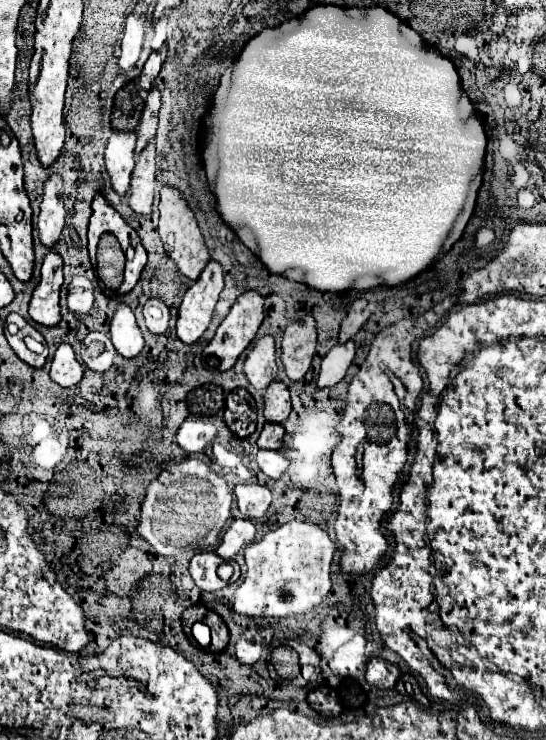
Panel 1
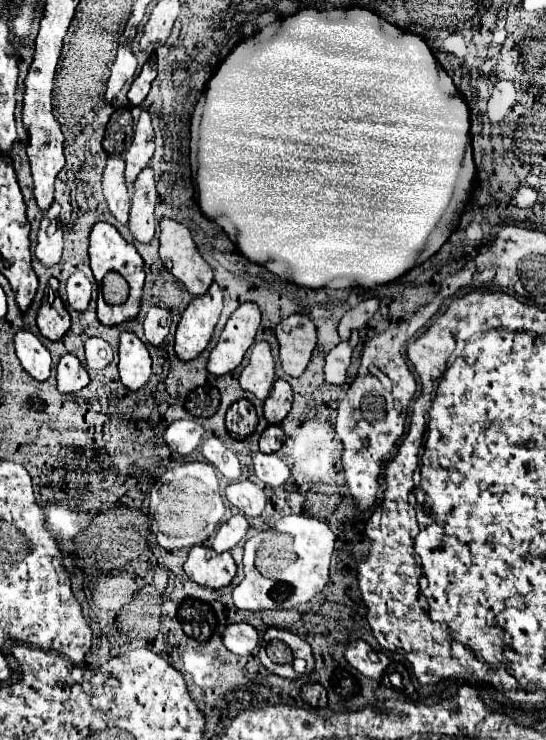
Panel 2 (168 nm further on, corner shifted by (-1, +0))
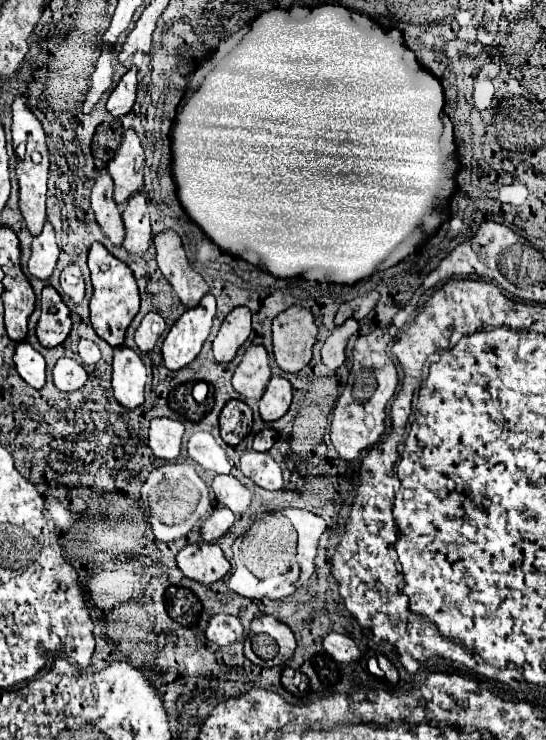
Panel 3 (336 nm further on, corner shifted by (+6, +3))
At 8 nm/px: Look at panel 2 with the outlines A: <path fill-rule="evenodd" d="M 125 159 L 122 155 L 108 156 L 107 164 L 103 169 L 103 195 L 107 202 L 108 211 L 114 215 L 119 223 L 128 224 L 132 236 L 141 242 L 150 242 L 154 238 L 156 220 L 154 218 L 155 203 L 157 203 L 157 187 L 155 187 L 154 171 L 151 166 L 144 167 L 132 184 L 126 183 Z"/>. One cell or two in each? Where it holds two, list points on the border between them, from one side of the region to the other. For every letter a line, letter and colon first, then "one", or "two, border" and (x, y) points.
A: two, border (131, 185), (129, 204), (128, 223)

